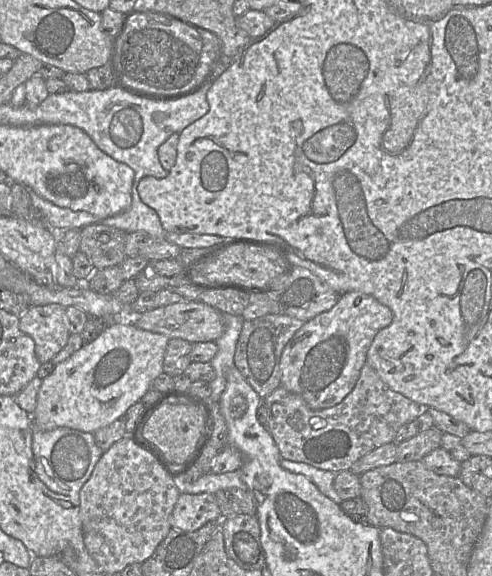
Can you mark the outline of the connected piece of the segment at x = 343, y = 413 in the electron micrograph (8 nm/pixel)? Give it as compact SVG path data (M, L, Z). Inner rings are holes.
M365 363L352 391L337 405L314 410L305 400L283 386L263 399L268 410L267 430L277 444L281 457L309 464L335 474L349 470L361 457L375 448L393 442L398 429L414 421L423 407L392 390Z

